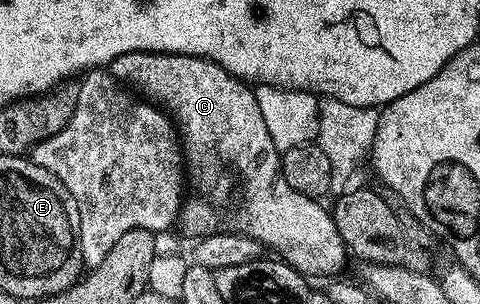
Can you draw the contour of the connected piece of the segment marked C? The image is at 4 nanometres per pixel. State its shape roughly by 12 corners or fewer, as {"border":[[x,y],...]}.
{"border":[[121,54],[166,112],[190,189],[178,227],[240,232],[308,278],[349,261],[285,182],[255,88],[212,60]]}

